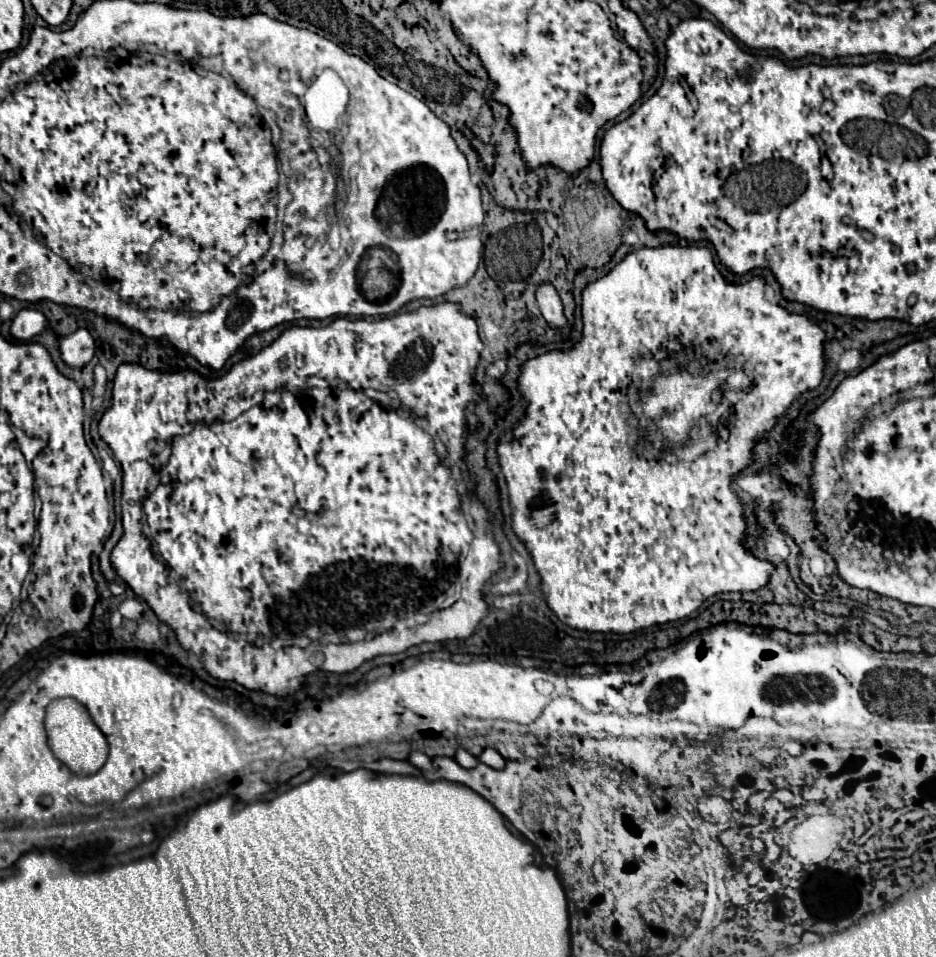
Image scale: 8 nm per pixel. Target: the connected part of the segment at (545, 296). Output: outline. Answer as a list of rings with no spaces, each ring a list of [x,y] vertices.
[[[542,284],[542,286],[538,288],[538,292],[536,292],[536,298],[538,298],[538,306],[540,306],[540,312],[542,312],[542,316],[546,318],[546,322],[548,322],[552,328],[556,328],[556,330],[564,328],[568,320],[566,320],[566,316],[564,316],[562,300],[560,300],[556,288],[550,286],[550,284]]]

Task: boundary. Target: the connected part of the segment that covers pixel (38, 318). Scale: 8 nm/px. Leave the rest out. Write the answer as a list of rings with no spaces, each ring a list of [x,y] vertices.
[[[22,308],[14,318],[12,318],[12,324],[10,324],[10,334],[16,338],[16,340],[30,340],[32,336],[36,334],[42,334],[46,330],[48,322],[44,318],[42,312],[38,310],[32,310],[32,308]]]

